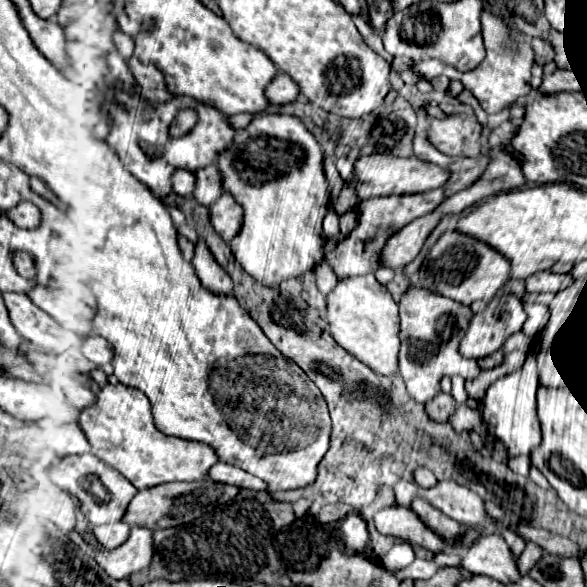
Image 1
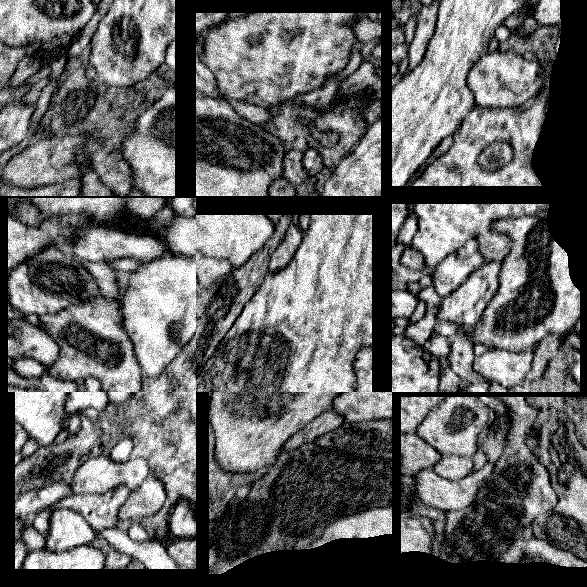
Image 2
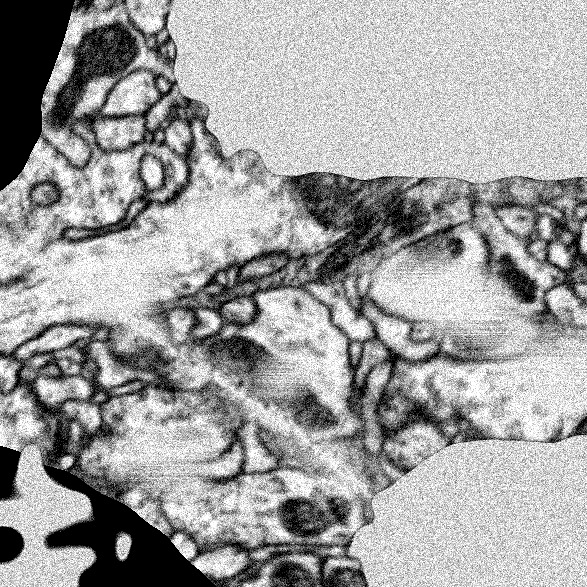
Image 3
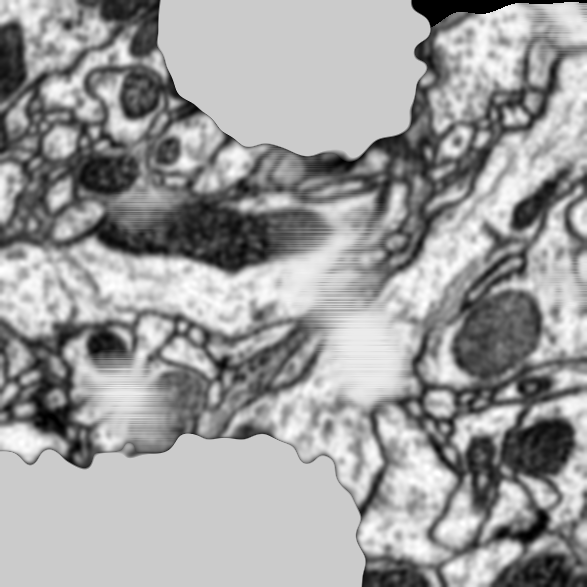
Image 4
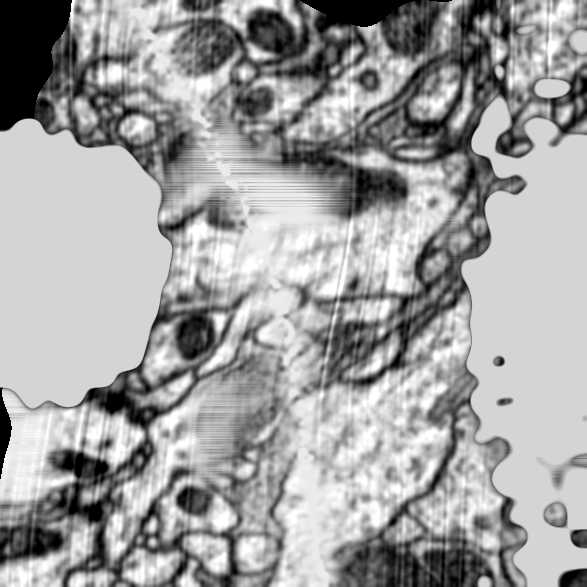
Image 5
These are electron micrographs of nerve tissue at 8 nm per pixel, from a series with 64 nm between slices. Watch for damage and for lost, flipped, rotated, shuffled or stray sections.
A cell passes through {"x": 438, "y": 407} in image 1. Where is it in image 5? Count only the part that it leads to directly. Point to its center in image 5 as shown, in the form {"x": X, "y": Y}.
{"x": 239, "y": 468}

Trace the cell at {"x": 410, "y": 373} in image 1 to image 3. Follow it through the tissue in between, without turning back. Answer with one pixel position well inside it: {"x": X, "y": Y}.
{"x": 519, "y": 278}

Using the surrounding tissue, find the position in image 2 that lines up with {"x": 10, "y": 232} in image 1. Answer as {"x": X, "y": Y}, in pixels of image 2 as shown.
{"x": 470, "y": 180}

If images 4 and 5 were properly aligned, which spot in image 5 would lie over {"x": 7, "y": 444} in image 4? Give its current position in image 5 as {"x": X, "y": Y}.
{"x": 66, "y": 428}

